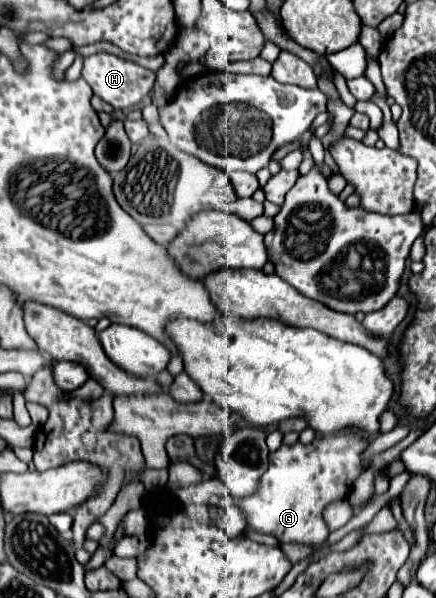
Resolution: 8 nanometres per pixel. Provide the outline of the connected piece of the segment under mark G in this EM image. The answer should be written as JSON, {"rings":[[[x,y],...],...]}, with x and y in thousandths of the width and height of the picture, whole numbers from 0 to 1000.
{"rings":[[[787,722],[787,729],[732,729],[718,742],[644,746],[617,763],[617,783],[599,796],[594,823],[544,839],[567,860],[567,880],[589,890],[631,896],[649,910],[690,910],[727,916],[750,906],[755,883],[736,863],[741,846],[768,833],[791,833],[810,803],[828,793],[828,756],[837,736],[823,722]]]}

